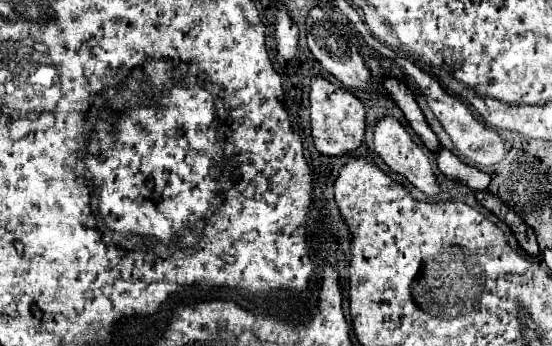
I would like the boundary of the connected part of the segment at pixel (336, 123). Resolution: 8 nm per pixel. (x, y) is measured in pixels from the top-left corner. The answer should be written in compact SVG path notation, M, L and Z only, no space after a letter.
M318 77L312 81L312 91L310 91L310 119L314 121L312 137L314 145L322 155L328 157L338 157L352 153L360 147L364 139L364 105L360 99L356 99L350 91L342 91L330 81Z

